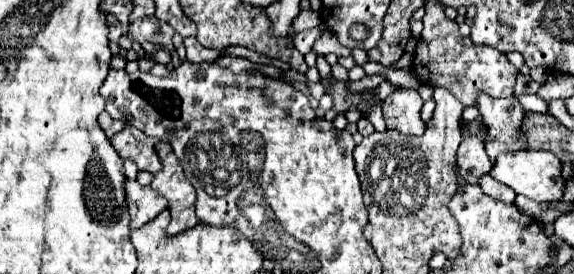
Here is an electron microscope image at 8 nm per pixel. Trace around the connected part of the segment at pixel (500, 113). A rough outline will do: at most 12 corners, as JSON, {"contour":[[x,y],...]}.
{"contour":[[480,92],[478,110],[490,130],[492,162],[504,150],[524,150],[518,130],[524,110],[514,96]]}

